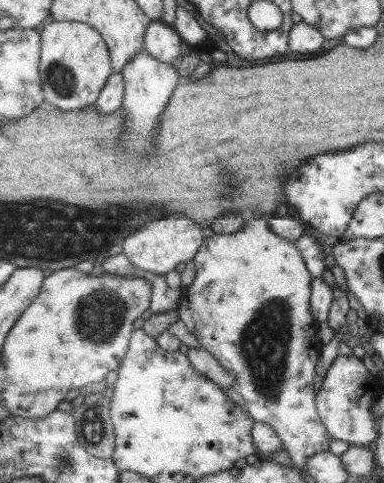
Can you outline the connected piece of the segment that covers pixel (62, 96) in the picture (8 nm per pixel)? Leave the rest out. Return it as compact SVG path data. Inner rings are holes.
M52 19L41 30L44 40L41 73L47 102L61 110L81 110L94 106L116 74L108 41L92 24L77 21Z

